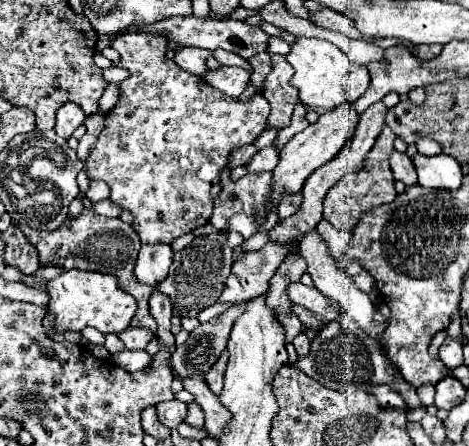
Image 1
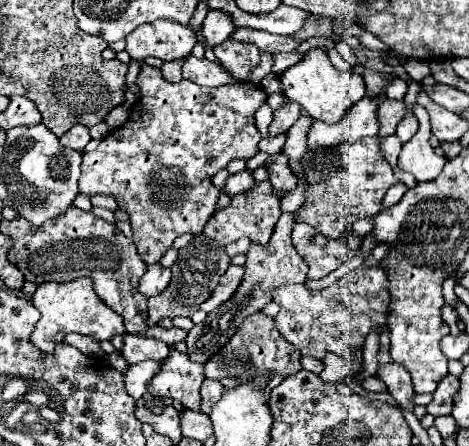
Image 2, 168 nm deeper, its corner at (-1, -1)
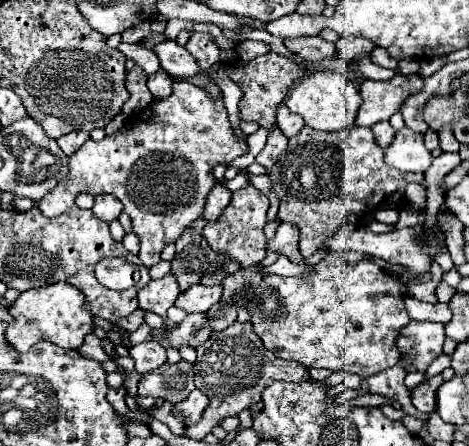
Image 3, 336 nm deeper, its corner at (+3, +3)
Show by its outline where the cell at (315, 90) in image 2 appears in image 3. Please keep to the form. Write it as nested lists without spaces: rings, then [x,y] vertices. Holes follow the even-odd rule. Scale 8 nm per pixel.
[[[319,70],[319,72],[311,72],[303,76],[299,82],[293,84],[291,94],[287,98],[287,108],[291,112],[303,116],[307,126],[315,130],[323,130],[323,132],[353,128],[359,106],[361,106],[359,90],[349,80],[345,80],[343,74],[329,72],[329,70]]]

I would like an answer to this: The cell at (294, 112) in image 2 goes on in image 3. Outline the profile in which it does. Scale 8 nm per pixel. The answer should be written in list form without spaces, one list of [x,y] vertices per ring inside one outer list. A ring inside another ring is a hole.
[[[269,52],[265,56],[255,58],[247,70],[237,68],[237,62],[229,64],[229,76],[241,86],[243,90],[243,100],[239,104],[241,110],[241,118],[243,120],[255,120],[259,122],[259,126],[263,126],[265,130],[271,130],[277,124],[277,106],[287,98],[291,86],[295,84],[295,80],[299,80],[301,76],[305,76],[305,68],[301,64],[295,64],[275,52]]]

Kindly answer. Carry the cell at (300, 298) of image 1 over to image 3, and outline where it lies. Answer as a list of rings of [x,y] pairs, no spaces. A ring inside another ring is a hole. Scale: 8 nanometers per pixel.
[[[331,250],[325,260],[314,265],[311,276],[307,278],[283,278],[269,274],[255,290],[247,310],[251,312],[251,324],[255,332],[261,336],[265,348],[275,356],[297,360],[307,368],[331,368],[333,372],[345,370],[371,376],[395,366],[401,360],[401,354],[395,348],[395,338],[399,328],[409,322],[401,296],[403,290],[405,286],[381,270],[369,256],[359,252]]]

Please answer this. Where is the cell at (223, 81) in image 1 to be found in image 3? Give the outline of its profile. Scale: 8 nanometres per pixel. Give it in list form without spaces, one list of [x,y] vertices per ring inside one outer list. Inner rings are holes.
[[[167,40],[155,48],[155,54],[161,60],[161,68],[179,78],[191,78],[201,72],[197,60],[187,52],[185,46],[179,46],[175,40]]]

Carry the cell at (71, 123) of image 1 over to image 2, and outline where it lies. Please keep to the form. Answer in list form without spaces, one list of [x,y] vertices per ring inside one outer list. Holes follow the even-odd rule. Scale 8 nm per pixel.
[[[79,124],[79,126],[71,128],[71,130],[61,138],[61,144],[67,146],[67,148],[73,148],[73,150],[77,150],[77,152],[83,152],[83,148],[89,144],[89,140],[91,140],[89,130]]]

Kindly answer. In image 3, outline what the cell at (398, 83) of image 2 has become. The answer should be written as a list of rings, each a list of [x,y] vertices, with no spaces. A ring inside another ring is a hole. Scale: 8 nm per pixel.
[[[363,62],[359,66],[359,72],[365,74],[365,78],[371,78],[371,80],[391,80],[395,76],[395,70],[387,70],[387,68],[381,68],[373,62]]]

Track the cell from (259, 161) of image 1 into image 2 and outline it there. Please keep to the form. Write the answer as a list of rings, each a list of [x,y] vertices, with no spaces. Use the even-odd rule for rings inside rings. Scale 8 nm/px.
[[[243,170],[243,172],[233,174],[233,176],[227,178],[227,182],[225,182],[225,186],[223,186],[223,192],[225,192],[229,198],[233,198],[235,194],[241,194],[241,192],[251,190],[253,184],[255,184],[255,182],[253,182],[251,172],[249,172],[249,170]]]

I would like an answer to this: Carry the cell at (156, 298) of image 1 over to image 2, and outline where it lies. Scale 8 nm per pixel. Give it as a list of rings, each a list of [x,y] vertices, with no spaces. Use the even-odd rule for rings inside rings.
[[[173,350],[165,360],[165,366],[151,378],[151,396],[171,398],[185,408],[199,410],[199,388],[203,384],[203,366],[193,364],[185,354]]]

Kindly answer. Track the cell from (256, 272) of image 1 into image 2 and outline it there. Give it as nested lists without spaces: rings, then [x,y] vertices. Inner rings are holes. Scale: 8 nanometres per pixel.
[[[231,264],[231,268],[221,276],[221,280],[219,280],[217,288],[213,290],[213,294],[211,294],[199,308],[201,308],[203,312],[211,312],[211,310],[215,310],[219,304],[223,304],[227,298],[231,298],[233,292],[235,292],[235,288],[239,286],[241,276],[243,276],[243,268]]]

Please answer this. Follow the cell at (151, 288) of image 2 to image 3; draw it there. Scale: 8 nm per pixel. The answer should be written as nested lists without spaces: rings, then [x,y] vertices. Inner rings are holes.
[[[167,274],[163,278],[151,280],[147,286],[143,286],[137,294],[137,300],[143,310],[165,316],[165,312],[173,306],[177,296],[179,296],[177,280],[173,274]]]

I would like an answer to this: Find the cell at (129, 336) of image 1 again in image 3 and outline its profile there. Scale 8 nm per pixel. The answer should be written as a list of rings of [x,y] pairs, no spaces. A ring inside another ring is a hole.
[[[145,340],[141,344],[131,346],[129,356],[135,360],[135,368],[137,368],[139,374],[151,372],[167,360],[165,358],[165,348],[157,340]]]

